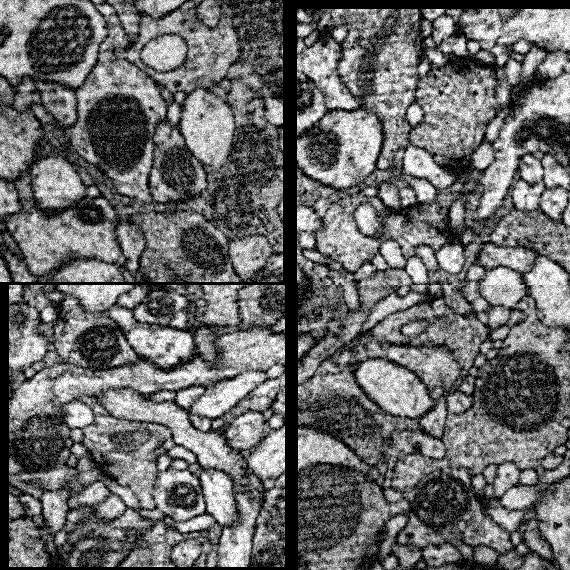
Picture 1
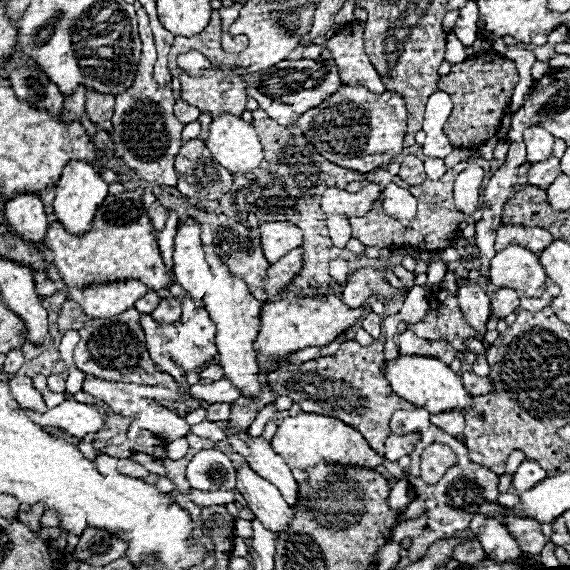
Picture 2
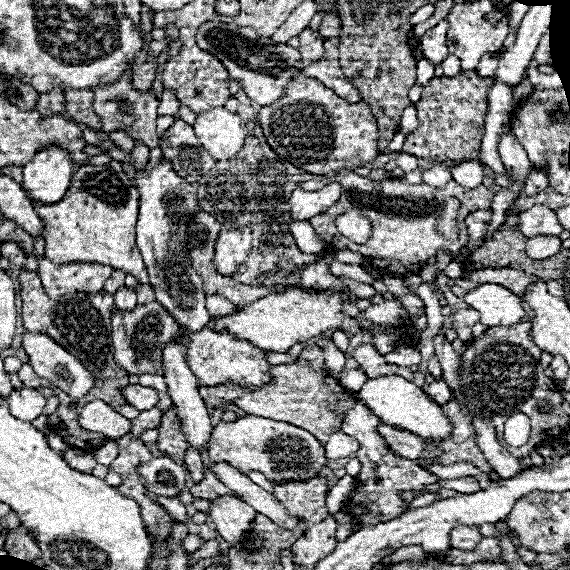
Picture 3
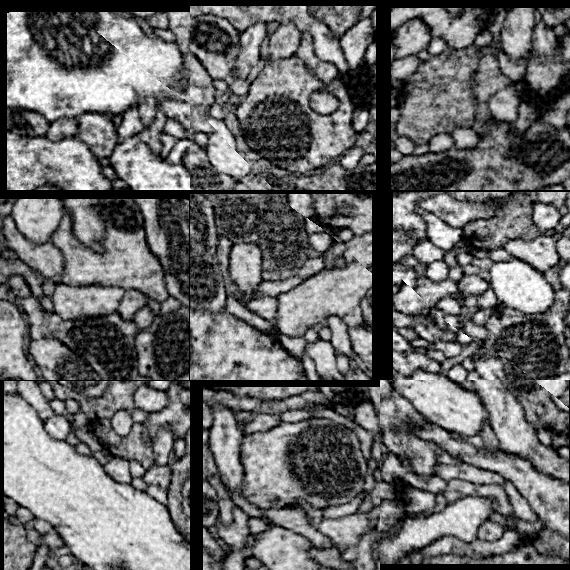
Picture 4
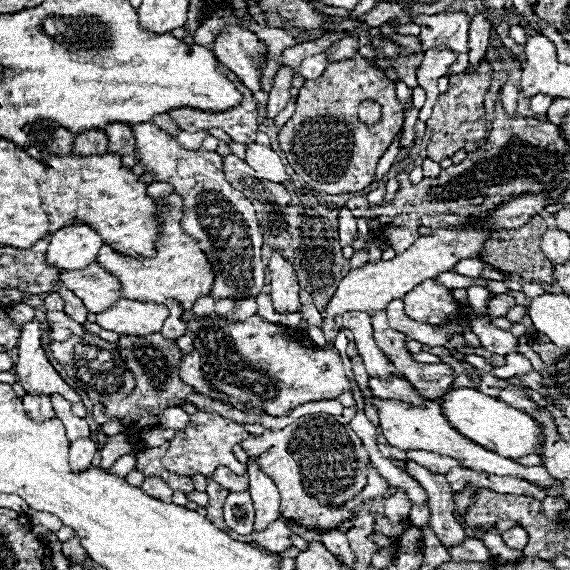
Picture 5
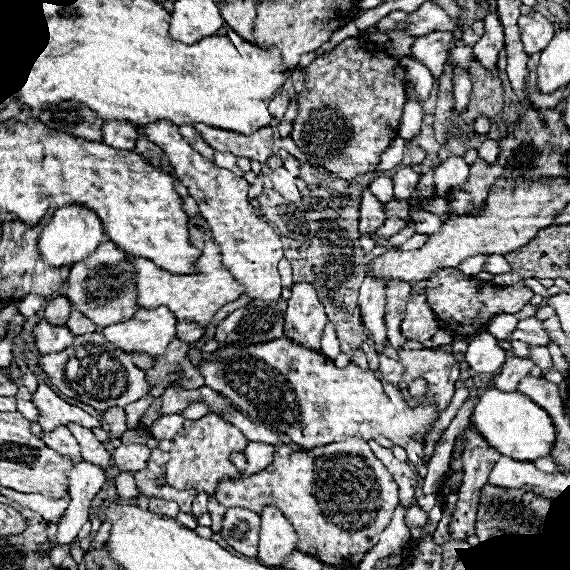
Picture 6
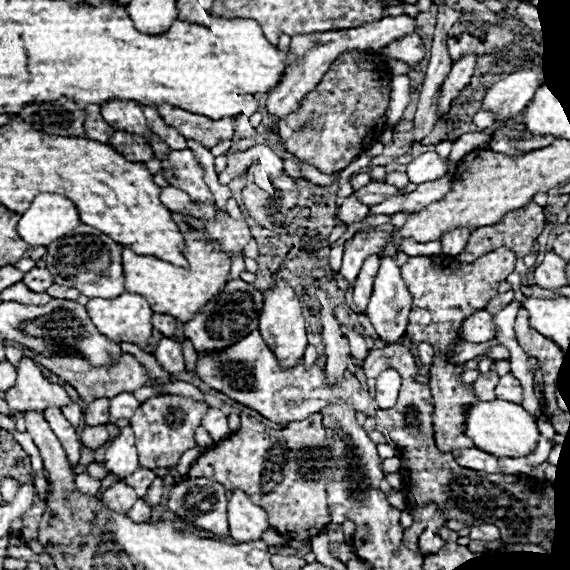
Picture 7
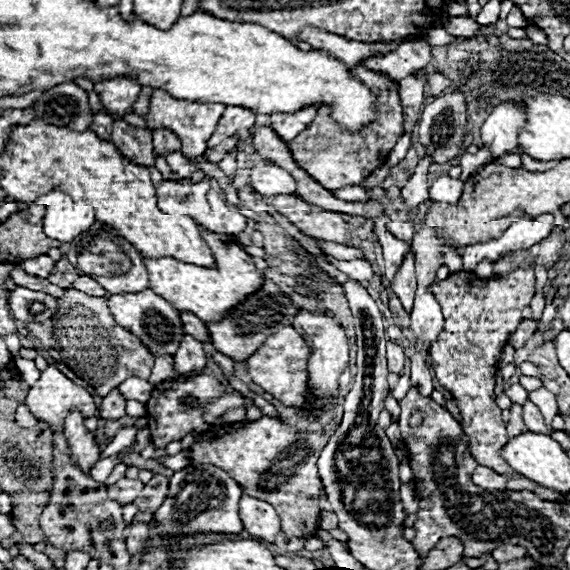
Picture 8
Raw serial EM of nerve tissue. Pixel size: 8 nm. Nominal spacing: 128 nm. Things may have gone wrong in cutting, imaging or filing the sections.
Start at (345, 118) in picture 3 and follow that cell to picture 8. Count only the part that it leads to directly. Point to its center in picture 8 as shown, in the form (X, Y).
(337, 159)

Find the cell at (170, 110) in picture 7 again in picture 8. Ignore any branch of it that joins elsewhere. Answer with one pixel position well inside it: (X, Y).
(196, 124)

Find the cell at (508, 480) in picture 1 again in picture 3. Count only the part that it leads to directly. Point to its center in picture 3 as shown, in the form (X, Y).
(466, 485)

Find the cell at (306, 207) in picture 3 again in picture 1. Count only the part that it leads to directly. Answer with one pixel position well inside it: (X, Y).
(305, 219)

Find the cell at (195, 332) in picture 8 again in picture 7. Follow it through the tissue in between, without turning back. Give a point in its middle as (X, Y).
(166, 324)

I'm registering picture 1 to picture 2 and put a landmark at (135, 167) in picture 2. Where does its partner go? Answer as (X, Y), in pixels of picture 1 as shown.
(112, 175)

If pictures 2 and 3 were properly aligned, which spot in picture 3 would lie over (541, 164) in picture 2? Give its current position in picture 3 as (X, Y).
(525, 203)

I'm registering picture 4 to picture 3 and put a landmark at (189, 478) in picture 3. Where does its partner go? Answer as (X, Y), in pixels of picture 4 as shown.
(218, 496)

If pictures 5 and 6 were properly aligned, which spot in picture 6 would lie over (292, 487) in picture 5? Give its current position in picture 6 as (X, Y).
(304, 507)

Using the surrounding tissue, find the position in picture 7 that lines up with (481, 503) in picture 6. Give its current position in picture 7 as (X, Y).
(453, 487)

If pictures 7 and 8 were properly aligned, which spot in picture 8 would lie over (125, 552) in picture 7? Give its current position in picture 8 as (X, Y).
(125, 534)

